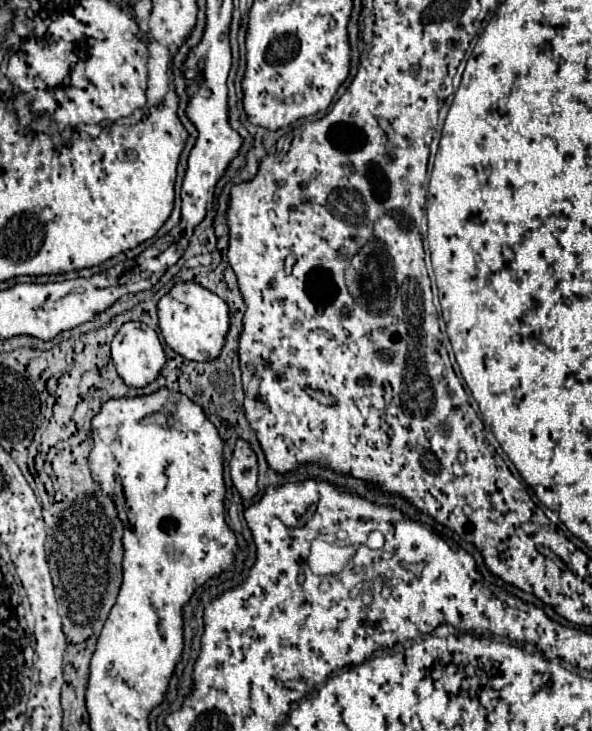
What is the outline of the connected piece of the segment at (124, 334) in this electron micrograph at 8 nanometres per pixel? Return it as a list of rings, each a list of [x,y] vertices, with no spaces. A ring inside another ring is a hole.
[[[127,322],[121,326],[121,330],[115,334],[115,338],[111,342],[111,358],[117,368],[117,374],[131,388],[145,388],[147,384],[155,382],[167,362],[157,334],[141,322]]]

